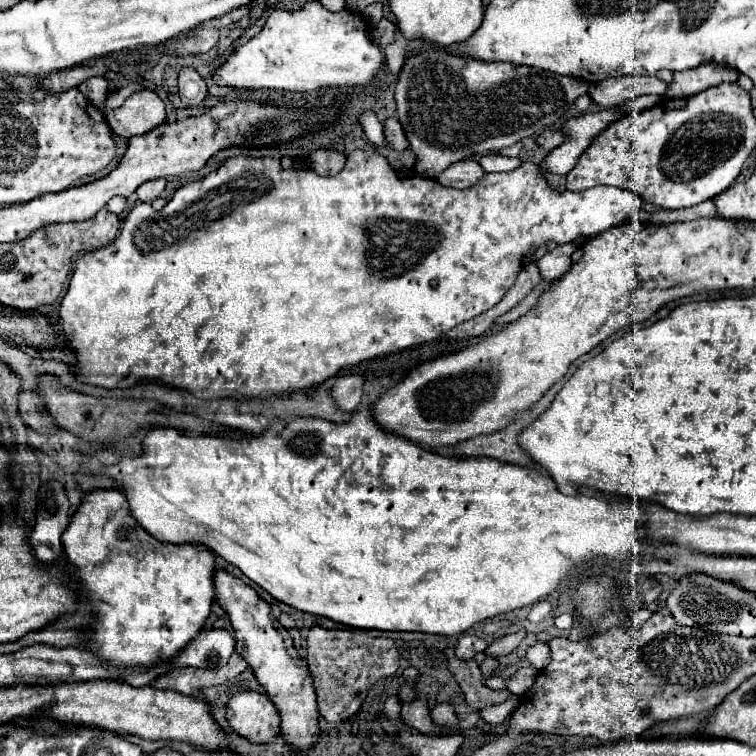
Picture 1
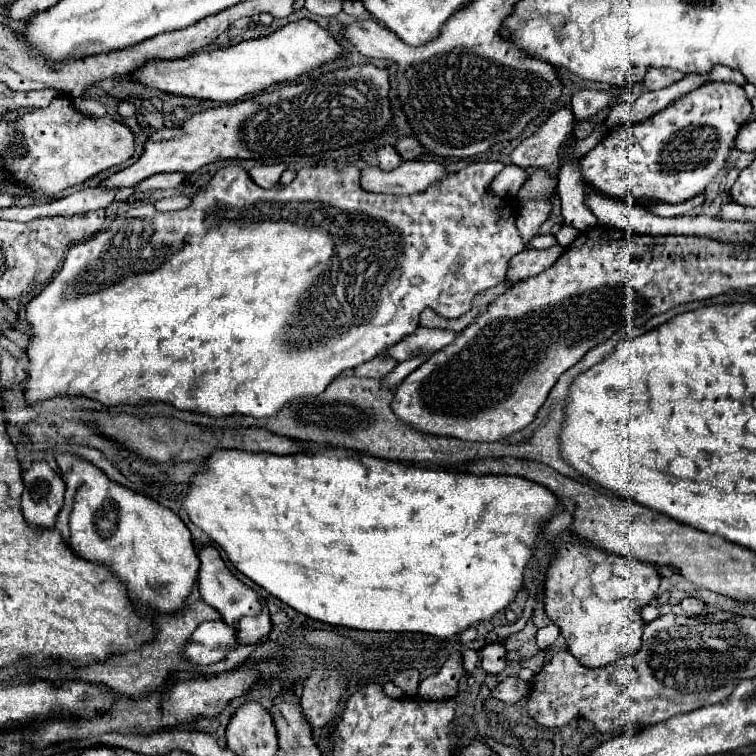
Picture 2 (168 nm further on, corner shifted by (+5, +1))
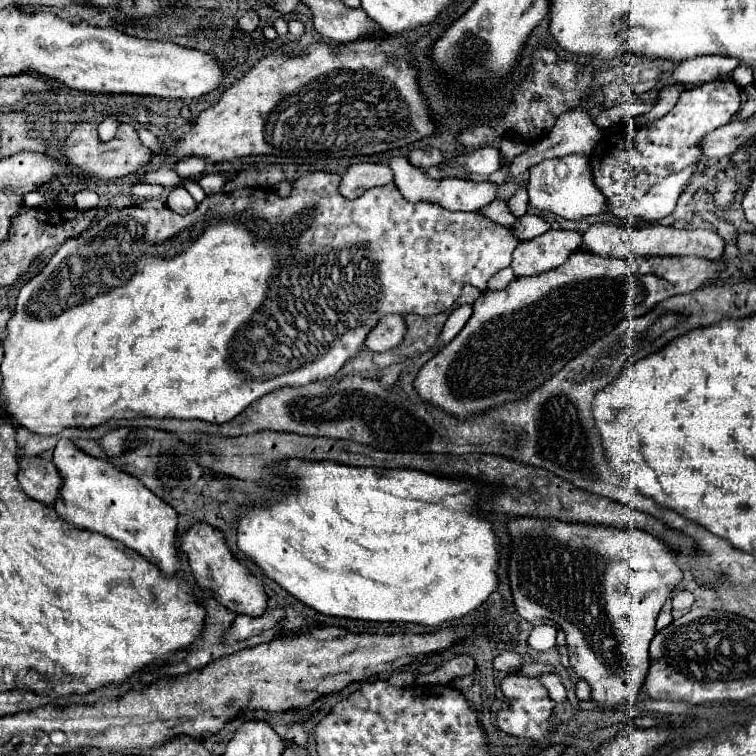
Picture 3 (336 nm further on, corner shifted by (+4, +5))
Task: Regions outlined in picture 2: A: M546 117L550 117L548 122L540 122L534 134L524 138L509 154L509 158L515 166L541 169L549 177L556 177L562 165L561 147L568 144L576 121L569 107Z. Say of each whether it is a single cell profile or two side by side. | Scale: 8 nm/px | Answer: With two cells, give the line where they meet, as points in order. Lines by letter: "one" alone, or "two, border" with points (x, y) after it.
A: one

